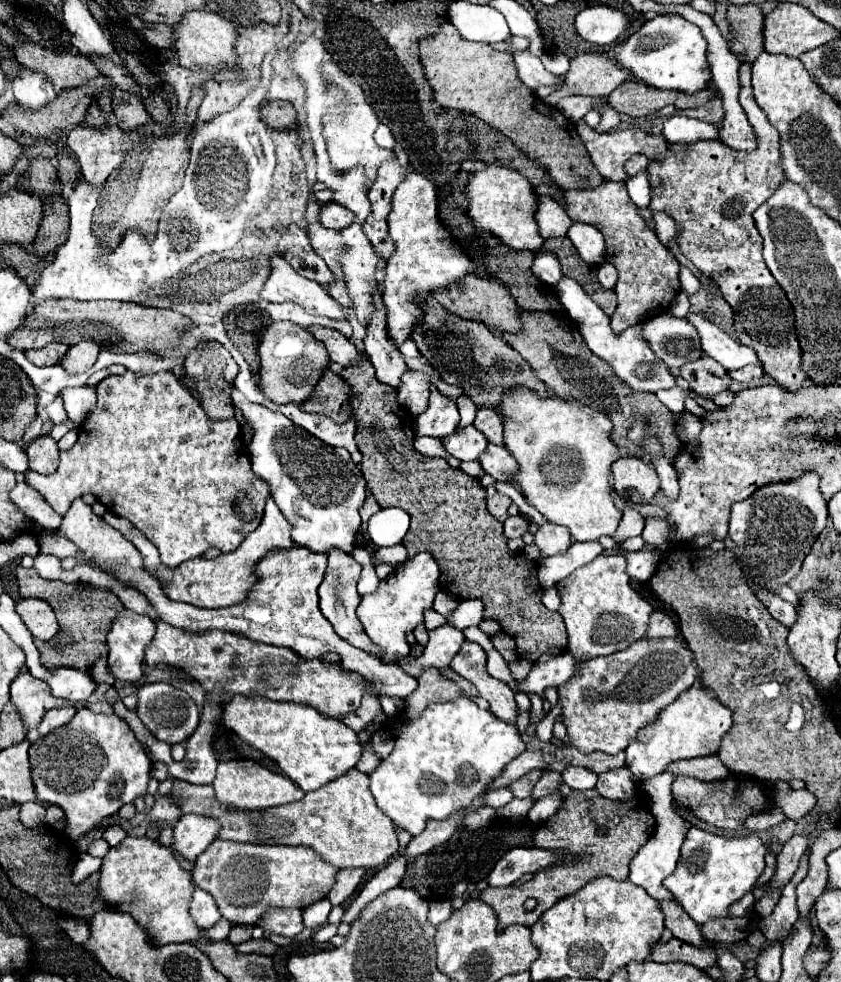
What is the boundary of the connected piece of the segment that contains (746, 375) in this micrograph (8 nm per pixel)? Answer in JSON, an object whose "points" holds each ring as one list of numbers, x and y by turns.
{"points":[[754,363,754,365,746,365,742,369,734,369,734,381,740,381,740,383,746,383,746,381,752,381,752,379,760,379,762,377,762,365,760,363]]}

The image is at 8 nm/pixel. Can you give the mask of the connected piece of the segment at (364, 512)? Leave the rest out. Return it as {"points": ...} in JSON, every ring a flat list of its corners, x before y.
{"points":[[368,497,366,501,364,501,364,505,360,507,360,517,362,517,362,533,366,531,366,523,368,523,368,519,376,513,376,511,380,511,380,505,378,505,378,501,374,501,374,497]]}

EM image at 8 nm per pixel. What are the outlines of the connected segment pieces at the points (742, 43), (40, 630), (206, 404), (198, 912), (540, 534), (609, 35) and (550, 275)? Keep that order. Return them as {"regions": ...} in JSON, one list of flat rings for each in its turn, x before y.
{"regions":[[[730,5,728,25,732,31,732,53,756,59,764,51,764,13,760,5]],[[20,599,16,603,16,613,20,615,22,623,28,631,42,641,50,641,58,633,58,623,54,617,52,607,42,599]],[[200,341,196,349,190,351,190,355,184,359,184,371,188,377,192,377,198,383,198,393,202,395,202,407,212,419,226,419,234,417,234,407,230,399,230,387,234,383,234,377,238,375,238,365,234,363,228,349,218,341]],[[194,887,194,895,192,895,192,903,190,903,190,915,200,929,210,929,220,919,220,911,216,907,216,901,200,887]],[[546,523,546,525,540,525,540,529,534,533,534,543,538,545,542,557,548,557,570,547,572,537,568,529,562,529,554,523]],[[588,7,576,15,574,27,582,39,598,45,612,45,628,27,628,19,622,11,612,7]],[[544,251,544,253,536,253,534,257,534,265,532,265,532,271,538,279,542,279,544,283,548,285,554,285,560,277,562,277,562,267,560,267,560,261,556,255]]]}

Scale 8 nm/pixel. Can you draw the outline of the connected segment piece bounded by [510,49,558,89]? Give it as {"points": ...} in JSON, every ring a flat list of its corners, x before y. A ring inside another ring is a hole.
{"points":[[528,49,525,51,510,51,510,55,514,57,518,77,530,89,538,89,538,85,550,85,550,81,558,81,558,77,548,73,544,69,541,59,534,57]]}

